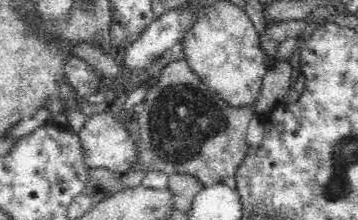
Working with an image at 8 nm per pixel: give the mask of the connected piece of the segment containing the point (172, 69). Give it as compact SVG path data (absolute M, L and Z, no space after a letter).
M182 56L168 61L163 67L156 85L152 86L142 102L142 112L132 120L137 137L137 159L142 163L142 171L160 171L173 174L188 174L198 177L202 185L222 184L224 179L235 177L240 163L248 152L246 134L251 117L256 115L252 106L234 107L218 93L203 85L200 77L190 68Z

